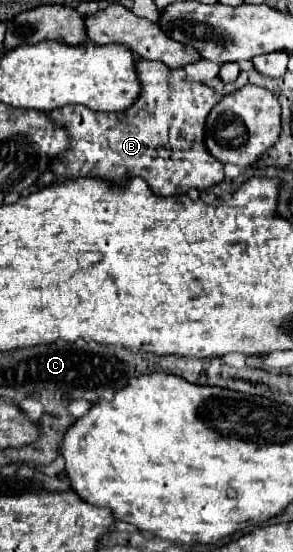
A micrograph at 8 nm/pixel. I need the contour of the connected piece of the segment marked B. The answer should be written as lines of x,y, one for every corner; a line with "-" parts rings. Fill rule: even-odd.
137,60
137,74
143,84
135,106
121,114
101,114
85,106
63,106
49,116
67,128
71,148
57,156
51,170
57,176
95,176
117,184
141,176
157,196
181,196
189,188
205,190
223,180
223,164
209,156
203,144
203,128
209,110
219,100
217,94
191,82
185,70
169,70
163,62

